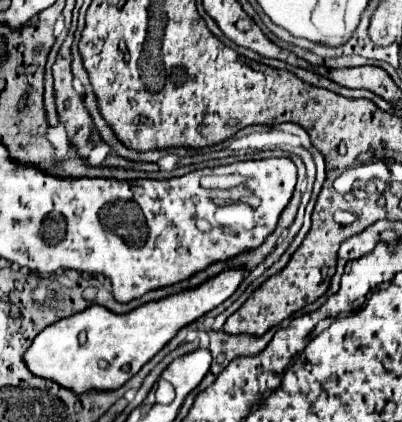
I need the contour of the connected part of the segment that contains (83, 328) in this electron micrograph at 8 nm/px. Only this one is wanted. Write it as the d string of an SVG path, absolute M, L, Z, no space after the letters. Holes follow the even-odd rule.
M244 268L226 270L194 290L186 290L158 302L148 302L122 316L104 310L102 306L90 306L84 312L62 318L44 328L24 352L24 364L34 376L52 380L56 384L60 384L62 374L62 386L76 394L90 390L116 390L124 386L148 360L152 360L180 328L192 324L230 298L244 276ZM80 332L88 334L88 342L84 346L78 344Z

